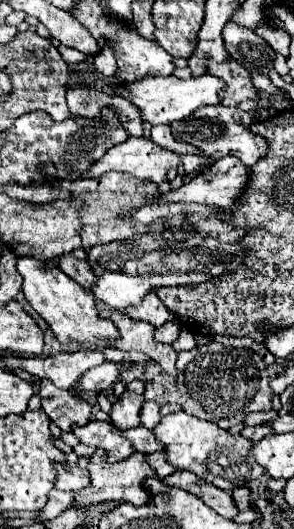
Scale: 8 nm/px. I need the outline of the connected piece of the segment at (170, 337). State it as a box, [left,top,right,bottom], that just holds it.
[154,321,182,343]

